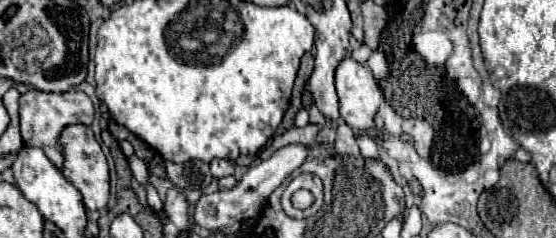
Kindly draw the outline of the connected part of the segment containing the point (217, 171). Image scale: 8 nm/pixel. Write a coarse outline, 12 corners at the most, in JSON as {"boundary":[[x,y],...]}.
{"boundary":[[213,160],[211,174],[215,180],[233,174],[233,162]]}

